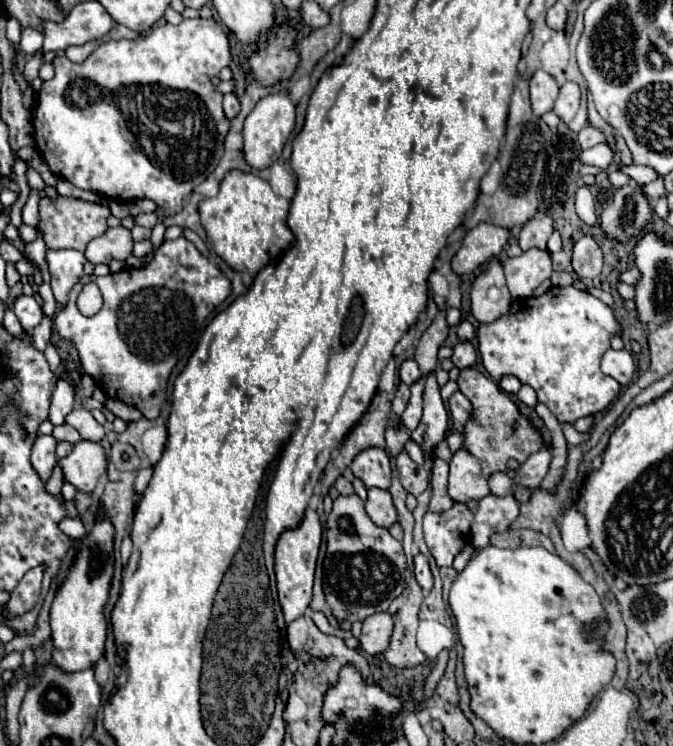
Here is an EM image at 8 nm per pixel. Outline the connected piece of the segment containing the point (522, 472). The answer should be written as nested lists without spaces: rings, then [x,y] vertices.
[[[548,446],[540,448],[538,452],[534,452],[534,456],[530,456],[518,470],[516,474],[516,482],[520,486],[528,486],[528,488],[538,488],[544,480],[544,476],[548,474],[552,462],[552,450]]]

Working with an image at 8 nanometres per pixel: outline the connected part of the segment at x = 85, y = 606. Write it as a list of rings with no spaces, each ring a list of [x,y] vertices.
[[[98,518],[94,522],[94,528],[84,538],[78,560],[70,568],[66,582],[62,584],[62,588],[58,590],[58,594],[52,602],[52,610],[50,610],[50,628],[52,628],[52,642],[54,642],[52,662],[58,664],[58,668],[62,668],[64,672],[78,672],[78,670],[92,668],[102,658],[104,640],[106,640],[106,620],[104,620],[102,610],[104,610],[104,604],[108,600],[110,580],[114,574],[114,548],[112,548],[114,542],[112,540],[114,540],[114,526],[108,520]]]

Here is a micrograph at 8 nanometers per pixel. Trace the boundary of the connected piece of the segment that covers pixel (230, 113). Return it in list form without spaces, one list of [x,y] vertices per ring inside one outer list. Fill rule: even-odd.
[[[224,94],[224,114],[228,120],[232,120],[240,112],[240,102],[236,94]]]

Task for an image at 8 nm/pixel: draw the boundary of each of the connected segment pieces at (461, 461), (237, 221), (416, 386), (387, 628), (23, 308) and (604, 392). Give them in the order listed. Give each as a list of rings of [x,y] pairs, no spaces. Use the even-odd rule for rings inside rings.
[[[464,448],[458,450],[450,462],[450,478],[448,478],[448,494],[454,502],[470,502],[480,500],[490,494],[488,480],[482,476],[480,462],[474,460]]]
[[[228,172],[216,198],[200,202],[202,226],[214,246],[214,252],[236,272],[256,276],[266,264],[276,262],[290,248],[294,234],[286,226],[290,202],[272,192],[270,184],[254,174]]]
[[[418,380],[410,386],[410,390],[412,390],[412,396],[410,396],[408,408],[404,410],[404,414],[400,418],[402,418],[402,424],[408,430],[414,430],[420,422],[420,416],[422,416],[422,390],[424,390],[424,384]]]
[[[376,612],[374,616],[368,616],[362,622],[362,638],[360,638],[364,652],[378,654],[386,650],[386,646],[390,644],[392,628],[394,628],[394,620],[390,612]]]
[[[20,296],[16,302],[14,302],[14,312],[20,320],[20,324],[30,332],[34,330],[42,318],[44,318],[44,312],[42,312],[42,306],[32,298],[32,296]]]
[[[574,286],[550,288],[538,298],[514,300],[510,312],[496,322],[478,326],[478,352],[486,372],[498,382],[502,376],[516,376],[522,384],[536,390],[538,400],[544,402],[558,422],[574,424],[582,416],[592,416],[610,406],[620,394],[620,384],[600,370],[602,354],[610,348],[610,336],[620,332],[620,324],[614,318],[610,306],[588,292],[580,292]]]

